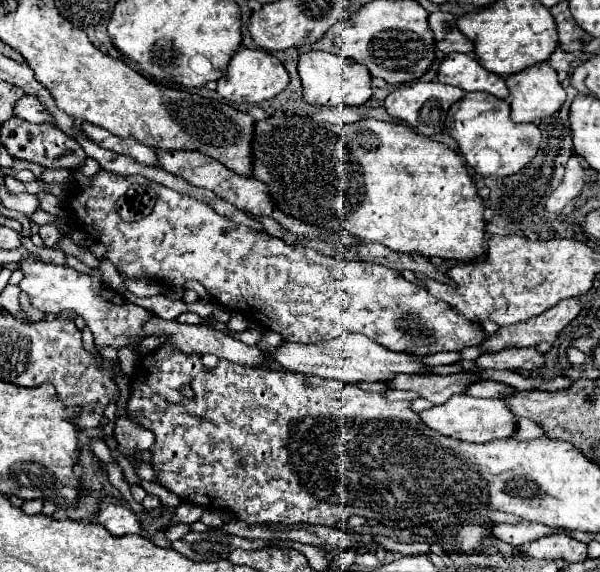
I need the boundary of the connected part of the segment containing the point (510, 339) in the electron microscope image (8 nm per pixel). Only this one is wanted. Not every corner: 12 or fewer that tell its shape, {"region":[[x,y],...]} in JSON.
{"region":[[565,299],[539,317],[487,335],[483,351],[553,343],[581,311]]}

